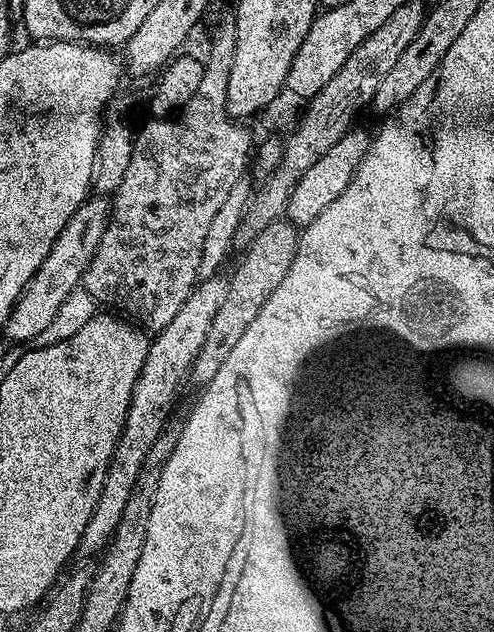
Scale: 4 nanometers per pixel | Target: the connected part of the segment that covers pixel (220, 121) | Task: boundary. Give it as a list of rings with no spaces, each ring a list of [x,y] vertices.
[[[227,16],[218,26],[210,42],[210,55],[205,55],[200,88],[181,110],[173,116],[158,116],[134,135],[132,160],[128,173],[120,180],[120,188],[112,198],[110,223],[100,244],[94,249],[82,274],[81,289],[87,290],[95,303],[133,320],[150,332],[162,330],[180,312],[180,304],[188,300],[200,279],[200,252],[204,236],[212,224],[212,216],[220,212],[220,204],[228,200],[228,192],[243,181],[246,161],[251,161],[250,134],[241,121],[232,117],[228,109],[228,76],[234,63],[236,24]]]

